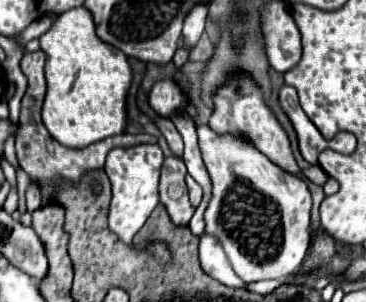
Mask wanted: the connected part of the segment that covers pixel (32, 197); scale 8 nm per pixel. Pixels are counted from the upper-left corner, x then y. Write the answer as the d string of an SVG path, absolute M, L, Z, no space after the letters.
M31 183L29 189L27 189L27 211L33 213L37 207L41 207L41 193L36 183Z

